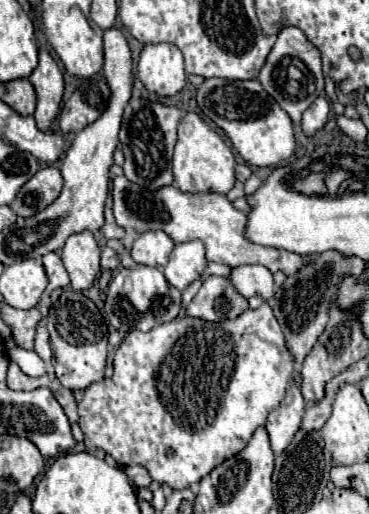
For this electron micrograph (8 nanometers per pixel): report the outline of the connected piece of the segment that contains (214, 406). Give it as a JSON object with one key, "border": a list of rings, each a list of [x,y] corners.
{"border":[[[263,302],[257,310],[249,308],[233,320],[207,322],[201,318],[183,316],[183,318],[159,324],[149,332],[139,332],[139,330],[129,332],[115,352],[113,370],[115,372],[109,380],[87,386],[83,400],[79,402],[79,426],[85,434],[87,452],[101,448],[119,464],[125,464],[125,466],[143,464],[155,482],[169,484],[171,488],[181,490],[181,488],[189,488],[189,486],[197,484],[203,476],[207,476],[207,472],[211,472],[211,468],[219,466],[227,456],[233,456],[235,452],[239,452],[239,448],[243,448],[243,444],[247,444],[247,440],[251,438],[251,432],[255,432],[255,428],[259,428],[259,424],[265,424],[267,414],[271,412],[271,408],[275,408],[275,404],[279,404],[279,400],[283,400],[283,392],[287,390],[287,384],[291,384],[291,380],[293,380],[293,356],[287,348],[287,342],[285,342],[281,328],[279,328],[279,322],[273,316],[273,310],[269,308],[267,302]]]}

